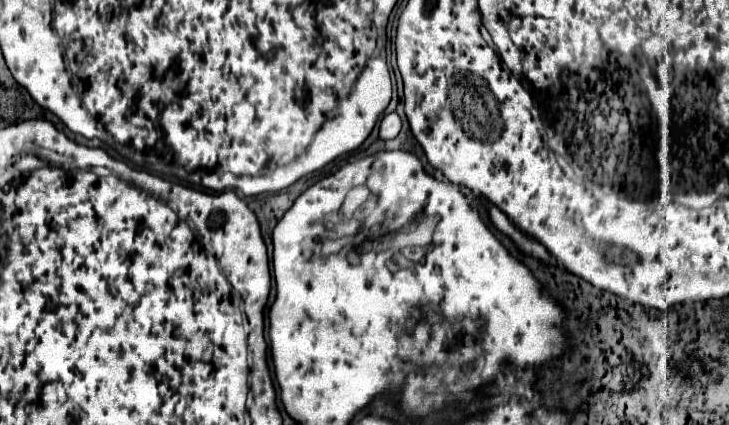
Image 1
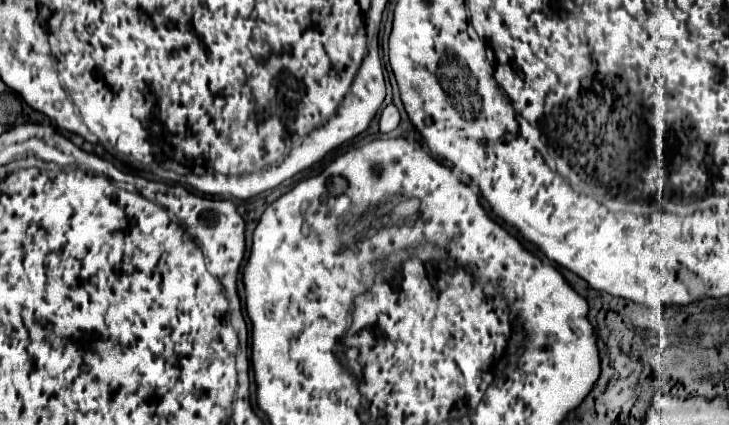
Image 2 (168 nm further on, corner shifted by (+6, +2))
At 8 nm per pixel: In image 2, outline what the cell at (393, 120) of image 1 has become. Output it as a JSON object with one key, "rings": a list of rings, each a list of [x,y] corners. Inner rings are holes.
{"rings":[[[389,104],[385,106],[385,110],[381,112],[381,118],[379,118],[379,128],[381,132],[391,132],[399,126],[399,110],[395,108],[395,104]]]}

